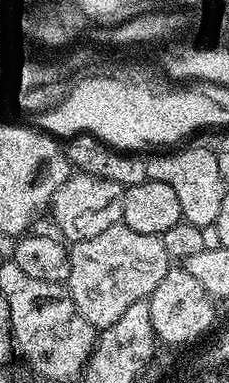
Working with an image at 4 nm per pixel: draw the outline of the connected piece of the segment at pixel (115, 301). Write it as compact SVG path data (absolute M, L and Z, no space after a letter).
M122 223L107 227L107 231L92 239L72 242L67 288L77 313L100 331L122 318L131 303L148 299L169 268L171 259L160 237L131 231L131 227Z

